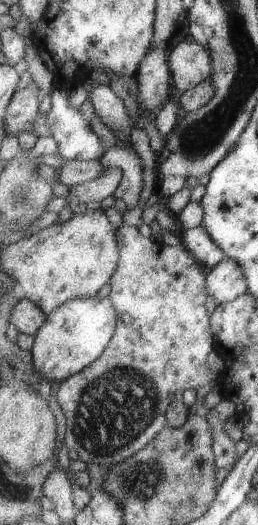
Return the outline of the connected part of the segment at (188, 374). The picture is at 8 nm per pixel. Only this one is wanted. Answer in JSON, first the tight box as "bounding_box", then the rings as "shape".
{"bounding_box":[56,225,217,468],"shape":[[[122,225],[118,229],[118,244],[121,251],[121,259],[118,263],[116,273],[111,278],[110,287],[111,291],[109,297],[114,303],[117,310],[117,325],[114,337],[111,338],[110,345],[103,352],[103,355],[94,361],[90,366],[87,366],[81,373],[66,379],[65,382],[60,384],[60,388],[56,393],[56,400],[60,405],[66,417],[66,433],[65,444],[71,451],[76,451],[79,459],[85,464],[97,463],[102,468],[110,468],[115,464],[124,462],[128,457],[135,455],[141,451],[148,443],[151,443],[159,432],[166,426],[166,411],[168,407],[187,389],[195,389],[199,392],[206,391],[207,389],[217,386],[215,379],[217,379],[217,372],[214,372],[208,364],[209,354],[215,349],[215,336],[212,331],[210,322],[210,315],[207,313],[207,295],[206,283],[208,276],[208,269],[198,259],[183,246],[179,244],[174,247],[167,246],[161,242],[155,241],[150,237],[143,237],[139,234],[138,227]]]}

